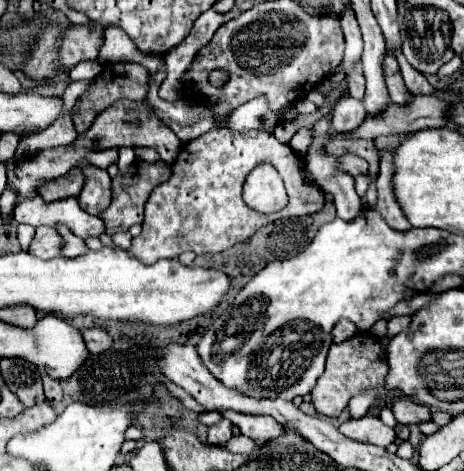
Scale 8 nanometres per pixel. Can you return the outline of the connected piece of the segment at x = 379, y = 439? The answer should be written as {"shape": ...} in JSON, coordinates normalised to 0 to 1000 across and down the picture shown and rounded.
{"shape":[[[789,881],[776,890],[750,890],[728,911],[750,932],[784,936],[797,945],[819,945],[819,949],[832,949],[832,945],[849,941],[849,932],[853,932],[849,911],[841,911],[815,885],[802,885],[802,881]]]}

